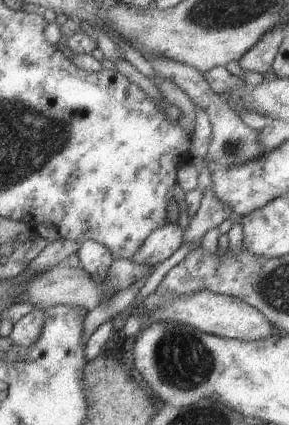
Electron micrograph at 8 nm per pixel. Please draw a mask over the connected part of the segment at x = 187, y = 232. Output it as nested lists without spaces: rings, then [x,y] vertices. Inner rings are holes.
[[[206,184],[198,209],[183,230],[181,245],[198,242],[208,228],[218,226],[224,219],[231,218],[230,212],[231,210],[227,206],[220,204],[214,198],[209,184]]]

